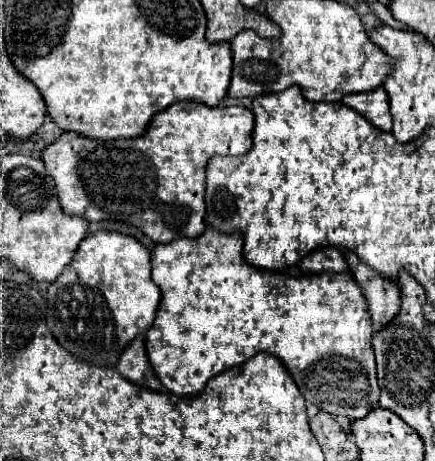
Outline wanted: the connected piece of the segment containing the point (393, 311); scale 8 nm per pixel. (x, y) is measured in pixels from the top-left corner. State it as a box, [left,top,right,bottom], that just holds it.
[345,251,401,333]

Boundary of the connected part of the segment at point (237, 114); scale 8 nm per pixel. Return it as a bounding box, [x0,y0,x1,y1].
[41,101,253,243]

